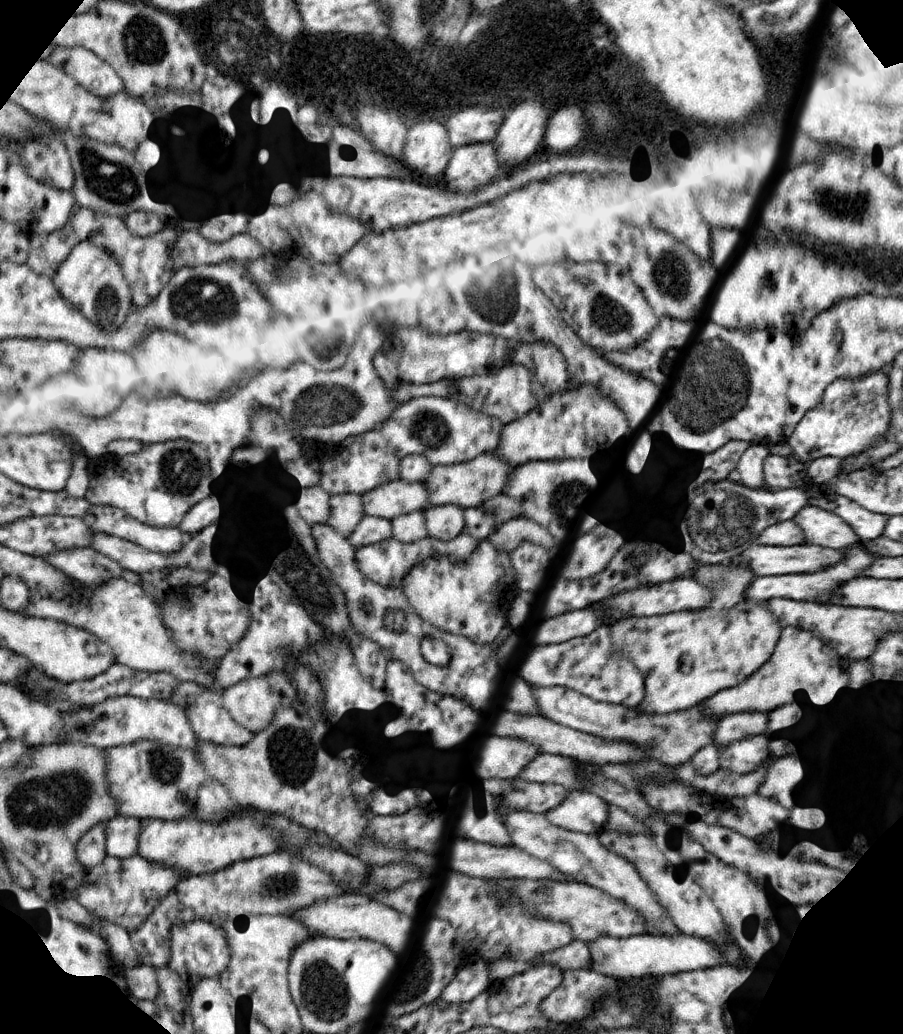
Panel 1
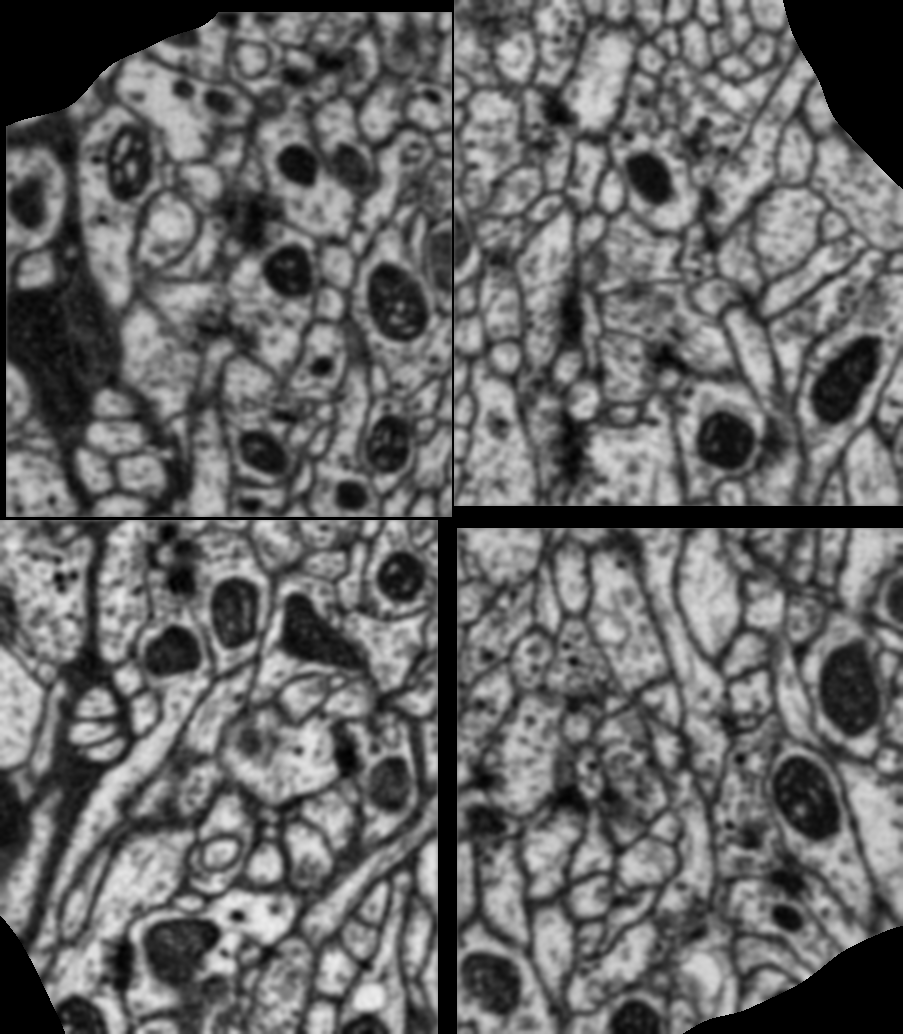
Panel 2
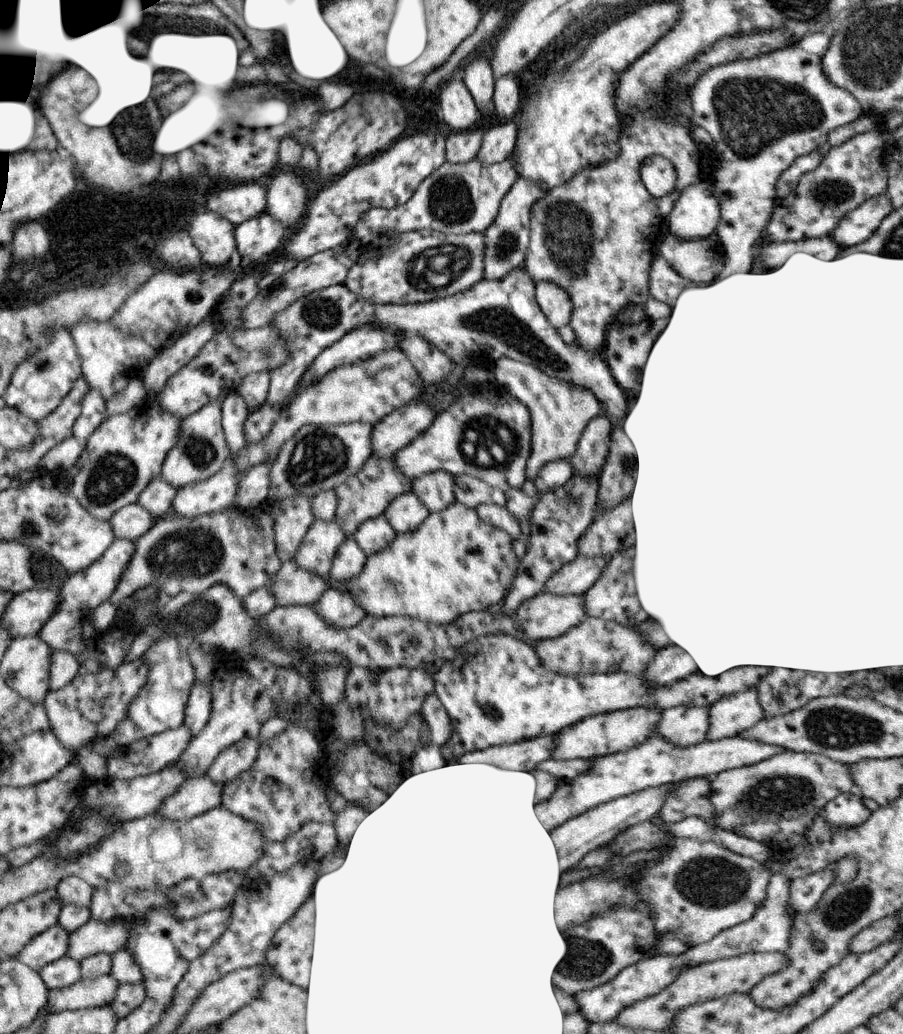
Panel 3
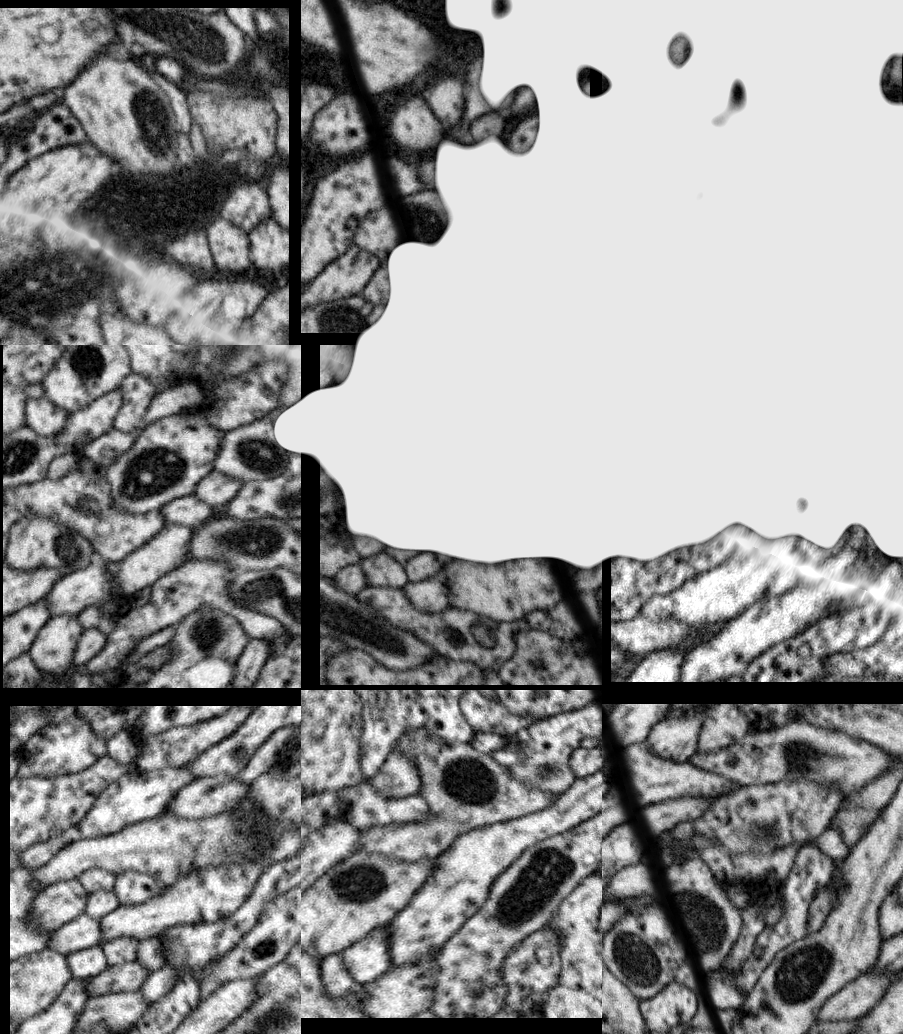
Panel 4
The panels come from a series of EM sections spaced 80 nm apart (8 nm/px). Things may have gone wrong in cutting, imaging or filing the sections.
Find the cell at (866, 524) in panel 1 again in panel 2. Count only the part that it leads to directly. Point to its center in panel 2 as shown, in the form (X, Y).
(336, 971)

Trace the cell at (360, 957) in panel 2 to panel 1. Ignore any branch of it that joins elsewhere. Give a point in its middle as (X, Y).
(823, 529)

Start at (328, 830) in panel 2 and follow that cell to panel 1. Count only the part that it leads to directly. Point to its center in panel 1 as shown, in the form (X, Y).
(749, 469)

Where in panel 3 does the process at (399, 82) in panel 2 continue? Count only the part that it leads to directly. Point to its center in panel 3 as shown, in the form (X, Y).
(26, 617)

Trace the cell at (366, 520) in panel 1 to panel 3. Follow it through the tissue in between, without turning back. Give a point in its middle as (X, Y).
(348, 560)

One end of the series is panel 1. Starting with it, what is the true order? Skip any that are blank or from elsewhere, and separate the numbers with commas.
1, 4, 3, 2

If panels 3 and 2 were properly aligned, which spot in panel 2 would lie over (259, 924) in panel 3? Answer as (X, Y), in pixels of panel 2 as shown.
(745, 191)

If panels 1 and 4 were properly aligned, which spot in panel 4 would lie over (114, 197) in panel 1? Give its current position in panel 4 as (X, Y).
(20, 464)

